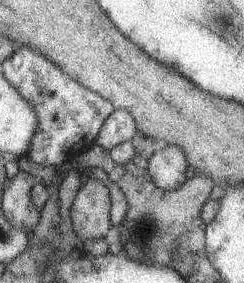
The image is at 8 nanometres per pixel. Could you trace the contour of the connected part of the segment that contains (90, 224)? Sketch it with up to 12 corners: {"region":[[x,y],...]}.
{"region":[[84,178],[69,208],[81,241],[112,227],[106,185]]}

